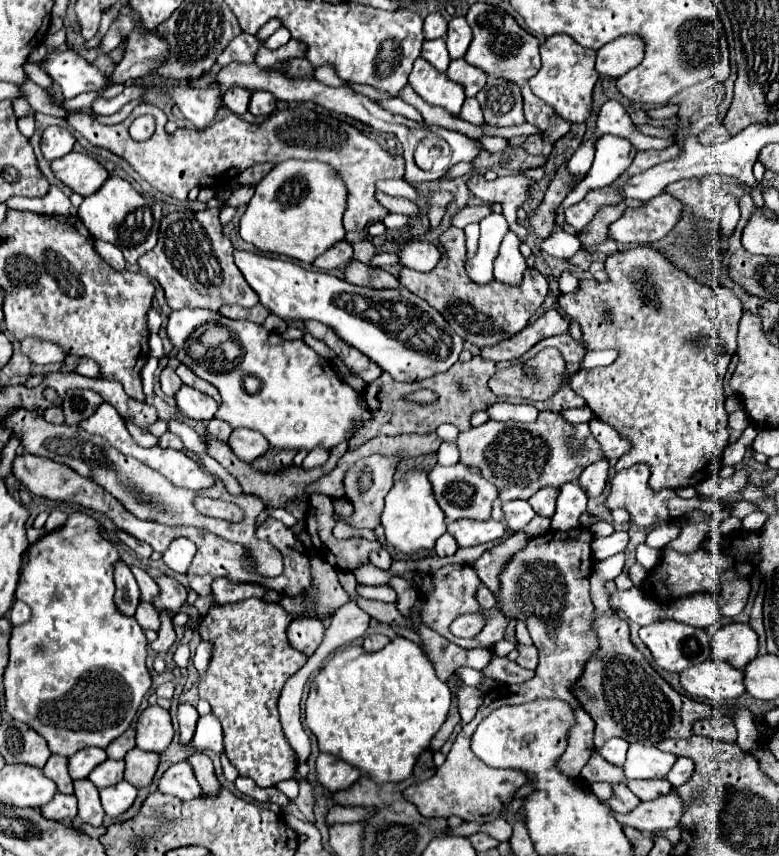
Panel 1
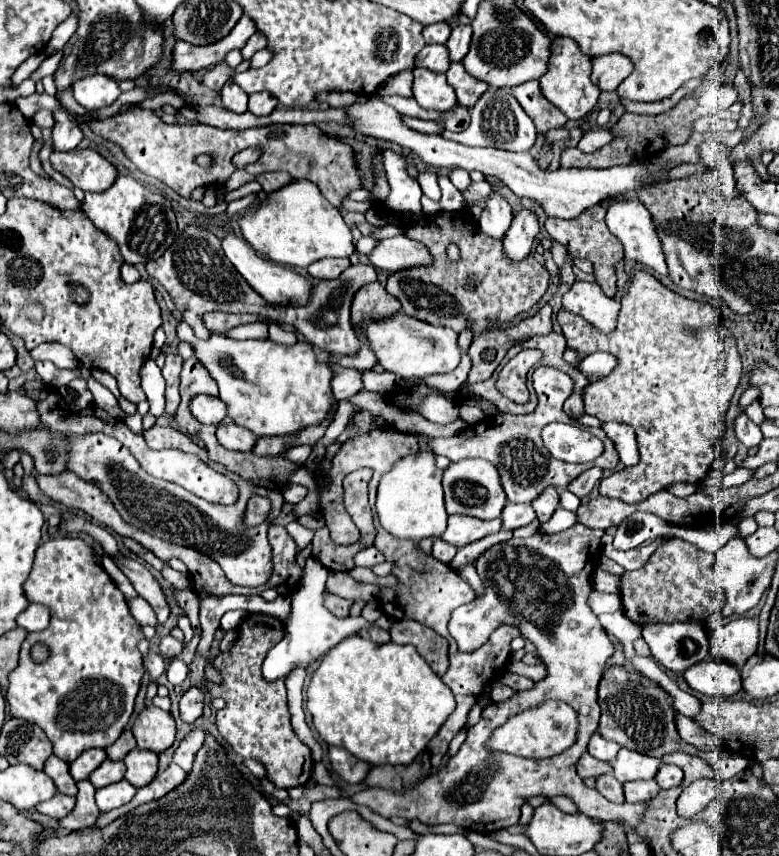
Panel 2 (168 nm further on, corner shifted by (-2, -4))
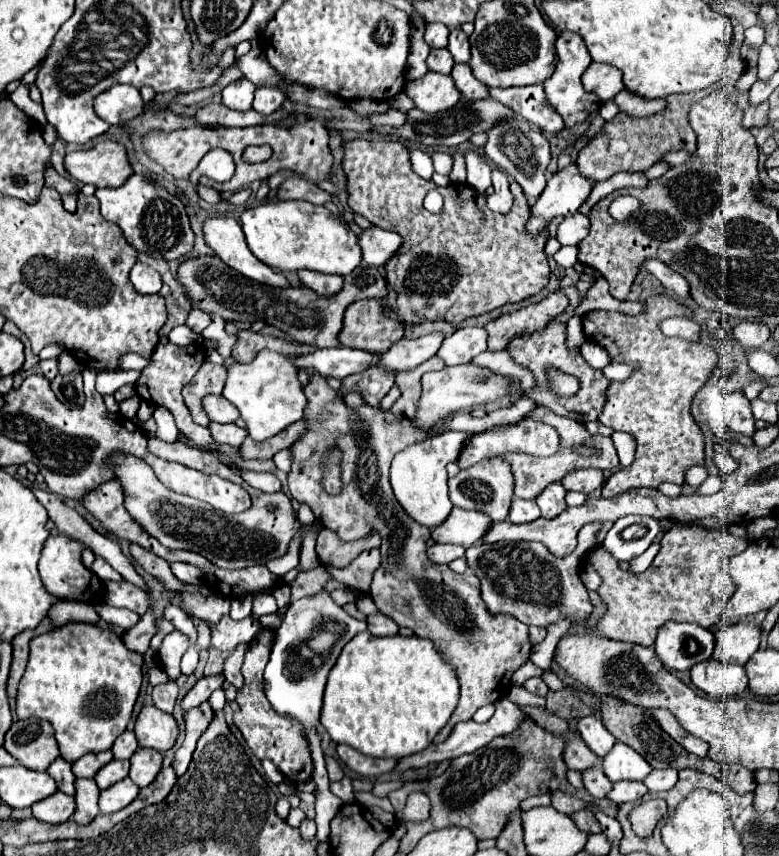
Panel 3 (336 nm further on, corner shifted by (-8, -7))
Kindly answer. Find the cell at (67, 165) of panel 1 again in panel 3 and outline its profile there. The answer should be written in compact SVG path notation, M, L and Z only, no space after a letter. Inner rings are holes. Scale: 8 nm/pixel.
M113 141L97 143L87 151L71 151L65 155L65 169L73 179L95 187L119 187L133 173L125 147Z

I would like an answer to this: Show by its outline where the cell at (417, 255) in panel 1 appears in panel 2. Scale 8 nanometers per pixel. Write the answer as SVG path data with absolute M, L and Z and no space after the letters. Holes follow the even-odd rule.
M407 236L379 240L367 258L377 270L387 272L397 272L431 262L431 254L427 254L427 248L421 242L409 240Z

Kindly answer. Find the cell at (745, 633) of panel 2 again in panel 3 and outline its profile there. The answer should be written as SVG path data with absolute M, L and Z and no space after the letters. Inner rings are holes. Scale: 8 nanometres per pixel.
M749 621L717 629L713 659L721 663L745 665L751 659L751 655L759 649L759 635L761 629Z

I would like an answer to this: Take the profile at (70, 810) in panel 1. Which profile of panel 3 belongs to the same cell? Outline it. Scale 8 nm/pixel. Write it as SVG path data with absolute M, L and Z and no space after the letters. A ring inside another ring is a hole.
M57 791L53 793L49 799L43 799L41 803L33 805L33 817L45 823L65 823L67 819L71 819L73 811L75 811L75 799Z

